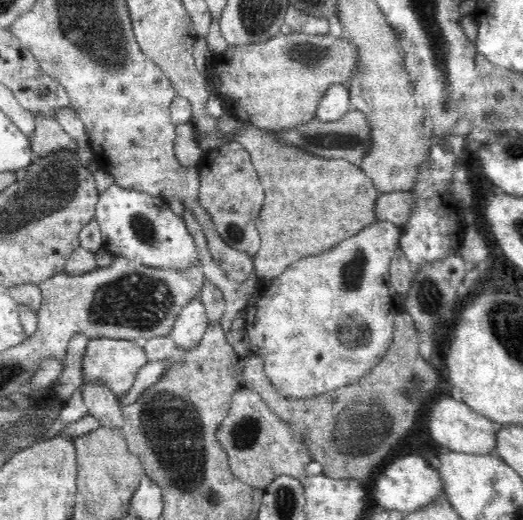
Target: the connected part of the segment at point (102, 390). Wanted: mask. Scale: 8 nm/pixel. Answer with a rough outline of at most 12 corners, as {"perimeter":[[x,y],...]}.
{"perimeter":[[97,380],[80,389],[100,426],[122,428],[121,407]]}

